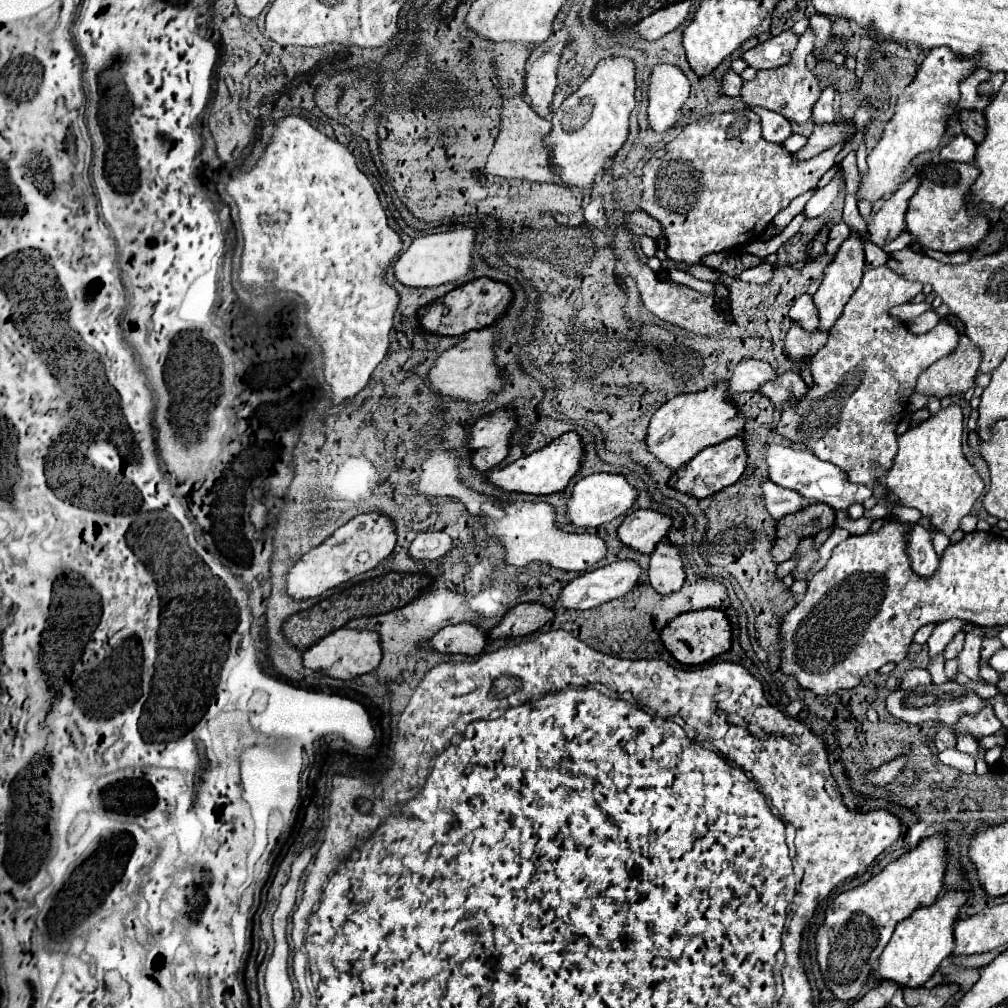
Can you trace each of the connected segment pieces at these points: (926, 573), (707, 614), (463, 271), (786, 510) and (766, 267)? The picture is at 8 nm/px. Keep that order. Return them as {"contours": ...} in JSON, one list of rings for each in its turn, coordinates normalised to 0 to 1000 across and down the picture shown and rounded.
{"contours":[[[[906,520],[901,528],[901,538],[899,538],[899,550],[903,554],[905,565],[915,571],[923,573],[929,563],[931,563],[931,552],[925,544],[925,528],[913,521]]],[[[690,605],[679,607],[667,613],[657,629],[655,629],[661,645],[675,657],[675,659],[696,659],[706,655],[712,649],[718,649],[724,643],[724,619],[718,607],[714,605]]],[[[450,226],[444,230],[423,232],[411,236],[405,248],[399,248],[391,260],[391,274],[397,282],[409,286],[429,286],[448,278],[462,276],[468,268],[468,248],[470,248],[470,228],[468,226]]],[[[762,476],[754,480],[754,494],[758,496],[758,504],[762,506],[762,510],[768,514],[788,510],[804,500],[804,498],[798,498],[798,494],[794,494],[794,490],[790,490],[782,484],[770,482],[768,478],[762,478]]],[[[756,260],[748,266],[742,266],[734,272],[736,280],[750,280],[750,282],[760,282],[764,276],[766,276],[766,264],[760,260]]]]}

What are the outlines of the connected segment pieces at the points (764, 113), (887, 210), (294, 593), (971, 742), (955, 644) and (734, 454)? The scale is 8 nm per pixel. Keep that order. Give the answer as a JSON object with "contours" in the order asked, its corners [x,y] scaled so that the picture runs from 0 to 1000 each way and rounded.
{"contours":[[[[748,109],[748,111],[756,117],[756,137],[760,141],[776,143],[786,133],[786,127],[784,127],[784,121],[782,119],[772,117],[764,109]]],[[[903,177],[897,181],[879,200],[877,204],[867,212],[865,218],[861,218],[861,238],[869,244],[877,244],[879,240],[891,236],[897,230],[897,212],[901,206],[901,198],[909,190],[909,185],[913,183],[913,177]]],[[[373,508],[355,510],[345,520],[337,522],[317,542],[310,544],[296,558],[292,558],[292,562],[286,565],[286,571],[284,571],[284,589],[290,595],[313,593],[319,587],[333,583],[345,577],[347,573],[373,563],[381,554],[389,550],[391,542],[393,542],[393,528],[387,514],[377,512]]],[[[952,730],[952,732],[948,732],[950,734],[950,738],[948,738],[948,742],[952,744],[952,746],[958,746],[958,748],[962,748],[964,752],[970,752],[970,736],[966,734],[966,732],[960,732],[960,730]]],[[[951,627],[939,640],[937,646],[937,653],[938,655],[946,654],[952,648],[952,644],[955,643],[957,637],[957,628]]],[[[728,433],[724,437],[718,437],[718,438],[710,440],[710,442],[702,442],[696,448],[692,448],[683,460],[679,460],[675,466],[671,466],[667,470],[667,474],[663,476],[663,482],[671,484],[673,488],[688,492],[690,496],[698,496],[700,492],[706,492],[706,490],[714,488],[716,484],[728,480],[736,472],[738,462],[740,462],[738,437]]]]}

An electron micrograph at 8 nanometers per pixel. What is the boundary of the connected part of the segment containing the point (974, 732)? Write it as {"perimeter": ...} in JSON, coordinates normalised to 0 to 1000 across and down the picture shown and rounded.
{"perimeter":[[[978,700],[978,702],[974,702],[974,704],[972,704],[970,708],[966,708],[966,710],[962,710],[962,708],[954,710],[954,712],[950,714],[950,718],[946,720],[946,726],[948,726],[948,728],[962,728],[962,730],[966,730],[966,732],[970,734],[970,732],[974,732],[974,730],[988,728],[992,722],[994,722],[994,718],[992,718],[992,714],[986,710],[986,704],[984,704],[982,700]]]}

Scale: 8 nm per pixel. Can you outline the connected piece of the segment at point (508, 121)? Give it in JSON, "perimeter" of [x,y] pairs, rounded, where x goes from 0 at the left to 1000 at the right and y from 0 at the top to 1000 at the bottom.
{"perimeter":[[[516,93],[498,95],[496,109],[496,127],[492,135],[492,143],[484,155],[482,169],[490,175],[498,177],[514,177],[528,181],[548,181],[548,171],[544,169],[544,149],[540,149],[540,135],[546,129],[546,121],[536,117]]]}

